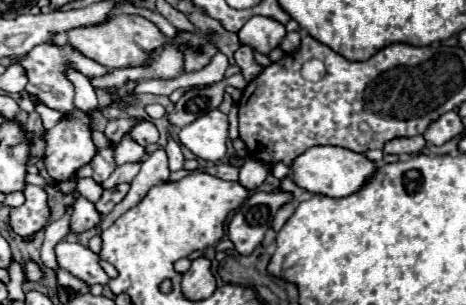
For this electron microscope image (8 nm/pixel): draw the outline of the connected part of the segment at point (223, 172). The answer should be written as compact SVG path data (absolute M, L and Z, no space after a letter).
M222 162L222 164L214 164L214 166L208 166L206 168L197 168L195 172L212 174L212 176L216 176L220 180L232 180L232 182L238 180L238 166L234 166L230 162Z

